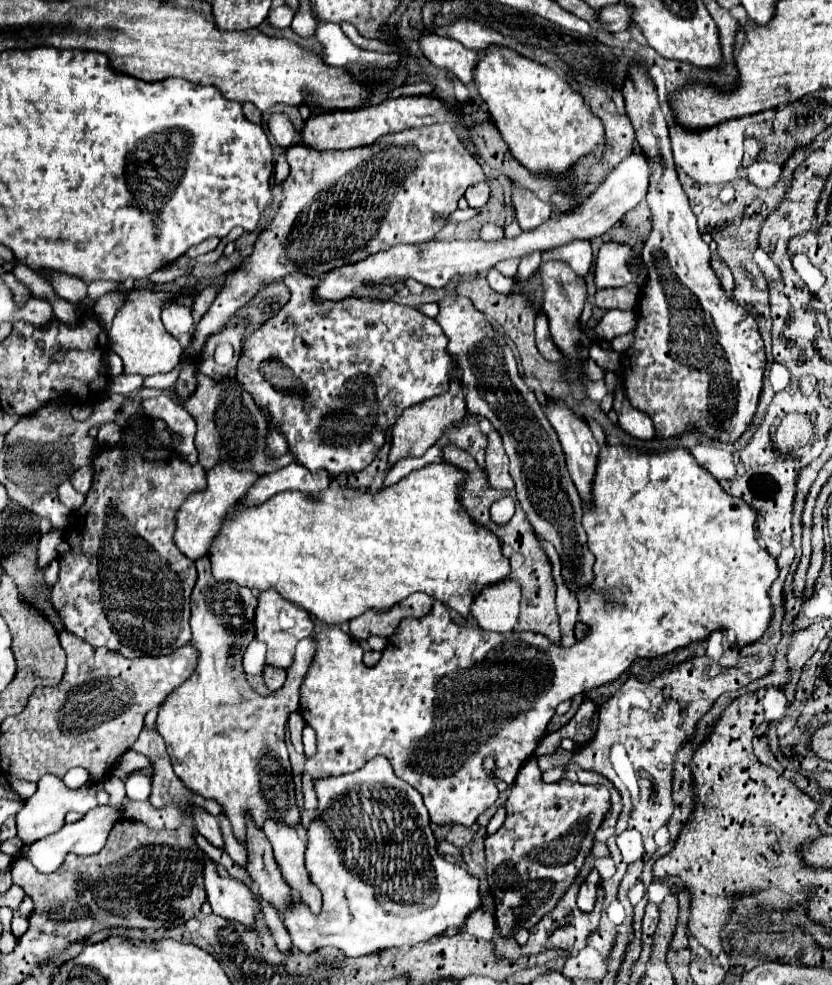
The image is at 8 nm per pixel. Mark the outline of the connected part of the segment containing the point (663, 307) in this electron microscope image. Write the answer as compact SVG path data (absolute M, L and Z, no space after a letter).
M630 66L630 74L622 86L622 94L626 102L626 114L636 130L636 140L650 164L650 190L646 194L646 202L652 210L652 232L642 250L642 258L648 268L648 282L640 290L640 318L634 334L634 344L622 354L626 392L630 404L652 418L654 428L658 430L656 434L660 438L680 436L688 426L696 426L720 442L736 442L752 424L758 406L766 368L764 342L758 332L756 320L722 292L720 280L710 268L710 248L700 238L696 216L690 210L688 196L678 180L670 150L668 124L664 120L656 88L648 76L646 66Z

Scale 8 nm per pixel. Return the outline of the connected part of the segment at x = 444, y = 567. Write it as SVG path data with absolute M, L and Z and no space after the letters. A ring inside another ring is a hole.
M432 462L376 492L334 484L318 496L280 492L258 506L246 506L240 512L232 508L208 548L212 574L216 580L230 580L246 588L276 588L286 600L330 624L352 620L368 608L390 608L414 592L426 592L466 616L474 596L484 586L508 576L510 562L502 556L496 536L486 528L478 528L458 504L456 496L464 476L448 462Z

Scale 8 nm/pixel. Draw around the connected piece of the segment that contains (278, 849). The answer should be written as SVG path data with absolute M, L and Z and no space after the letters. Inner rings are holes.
M266 818L264 832L272 842L274 858L284 878L288 880L290 888L298 892L298 896L302 896L302 900L306 900L310 908L314 908L314 912L318 912L322 904L322 896L318 896L318 890L314 888L314 884L310 884L310 878L306 876L306 868L304 868L306 842L302 840L300 828L288 826L286 822L276 818Z

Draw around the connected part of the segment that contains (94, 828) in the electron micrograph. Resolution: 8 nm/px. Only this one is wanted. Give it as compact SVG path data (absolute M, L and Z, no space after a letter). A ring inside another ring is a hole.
M122 802L120 808L114 808L114 806L108 806L108 804L96 806L82 820L72 822L72 824L64 824L56 834L50 834L50 836L42 838L42 840L38 840L34 844L22 846L22 850L16 856L22 856L22 852L26 852L26 858L30 858L30 862L34 862L38 866L38 872L54 872L62 864L62 860L64 860L64 856L68 852L74 852L74 854L98 854L100 848L104 848L112 826L124 816L124 808L126 808L124 802Z

